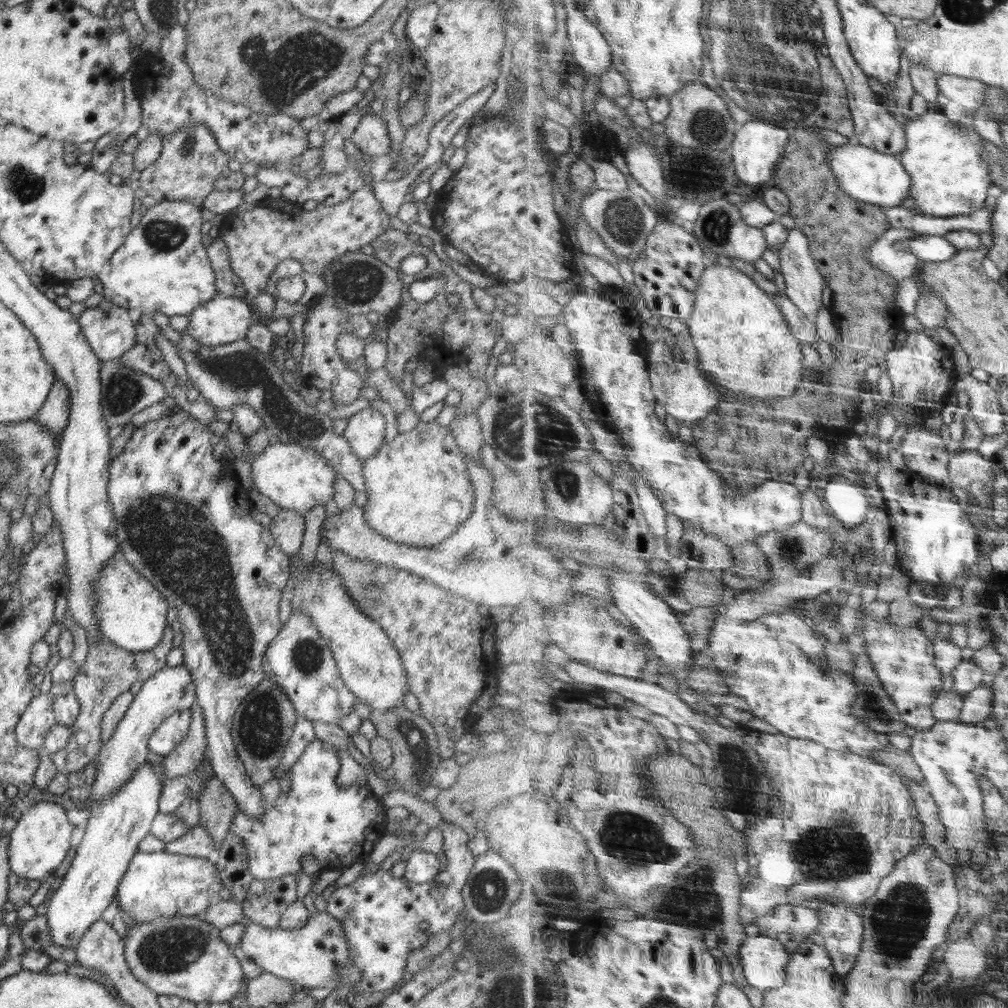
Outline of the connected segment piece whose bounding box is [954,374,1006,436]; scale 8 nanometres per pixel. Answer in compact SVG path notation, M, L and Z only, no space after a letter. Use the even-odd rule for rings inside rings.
M957 375L955 392L967 392L971 398L971 413L987 436L1002 434L1006 417L1001 403L1001 394L990 384L972 375Z

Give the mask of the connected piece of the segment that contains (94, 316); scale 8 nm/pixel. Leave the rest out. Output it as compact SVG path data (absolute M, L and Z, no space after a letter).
M102 299L94 308L86 307L77 323L80 325L81 333L88 341L90 349L102 362L118 359L130 348L136 346L135 322L130 319L127 308L116 306L109 300Z

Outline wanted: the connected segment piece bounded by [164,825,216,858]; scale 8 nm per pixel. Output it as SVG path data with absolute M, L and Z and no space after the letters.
M199 825L188 830L182 838L166 843L164 850L168 854L184 854L186 856L199 856L206 858L210 852L214 852L214 841Z

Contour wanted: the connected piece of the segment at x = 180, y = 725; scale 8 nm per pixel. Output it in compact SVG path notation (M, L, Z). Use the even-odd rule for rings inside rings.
M191 709L181 710L166 717L160 726L150 735L148 748L150 752L166 756L182 742L188 734L191 723Z

